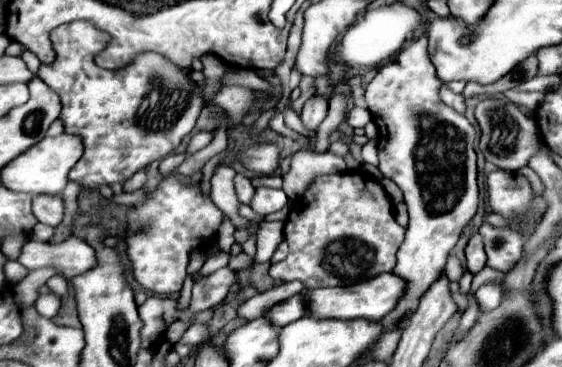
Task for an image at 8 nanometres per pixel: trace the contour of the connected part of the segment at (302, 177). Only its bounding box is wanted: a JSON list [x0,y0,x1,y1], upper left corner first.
[282,150,344,200]

